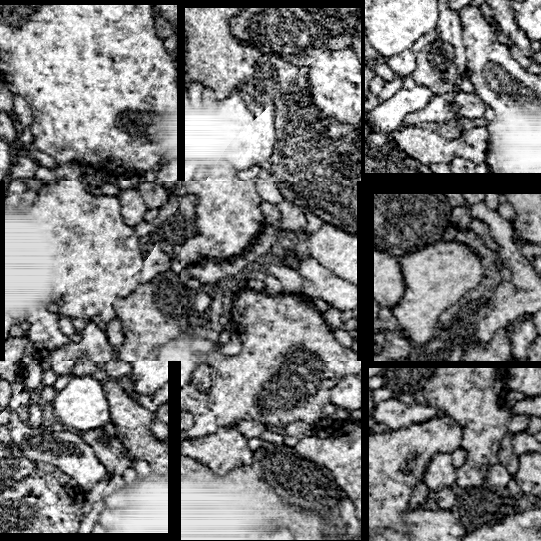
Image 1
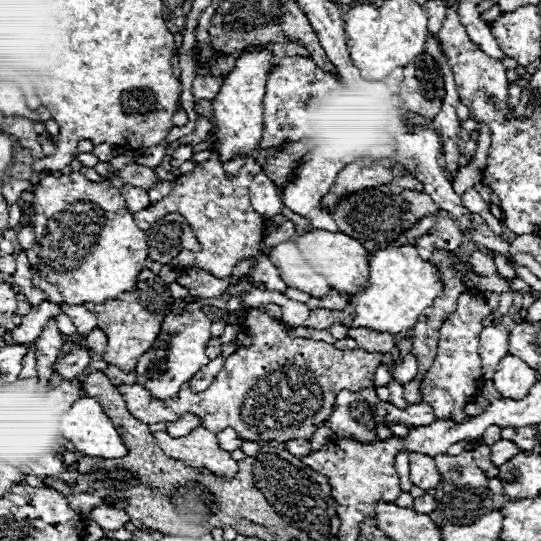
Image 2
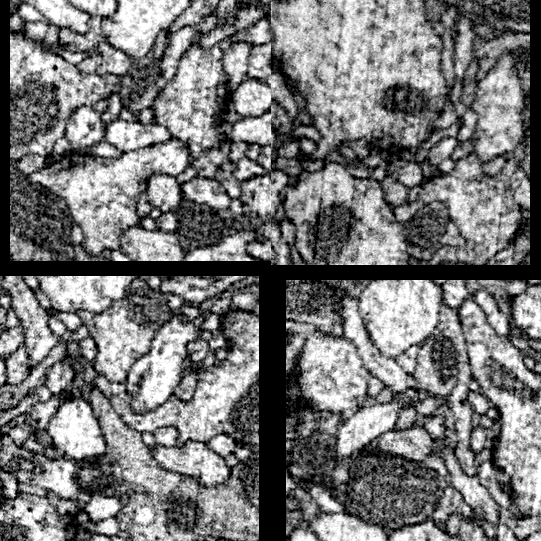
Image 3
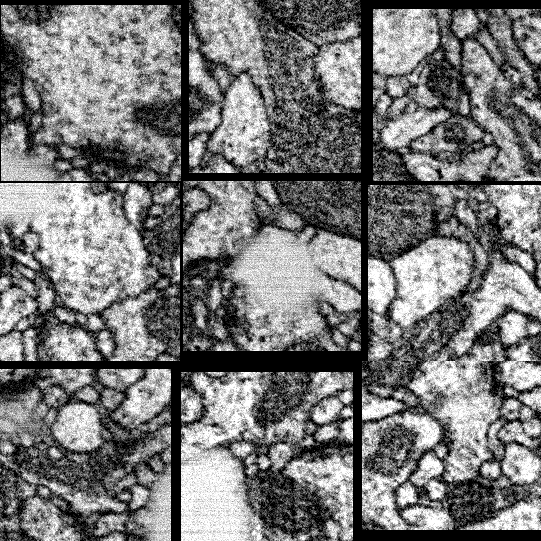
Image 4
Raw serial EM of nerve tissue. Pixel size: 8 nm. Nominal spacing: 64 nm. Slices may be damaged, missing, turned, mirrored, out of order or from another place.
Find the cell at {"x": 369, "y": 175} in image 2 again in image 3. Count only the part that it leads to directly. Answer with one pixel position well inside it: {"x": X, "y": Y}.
{"x": 415, "y": 444}

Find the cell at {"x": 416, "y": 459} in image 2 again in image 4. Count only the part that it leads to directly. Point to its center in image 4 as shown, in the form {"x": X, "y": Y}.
{"x": 431, "y": 467}

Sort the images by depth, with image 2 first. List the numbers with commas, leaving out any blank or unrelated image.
2, 3, 1, 4

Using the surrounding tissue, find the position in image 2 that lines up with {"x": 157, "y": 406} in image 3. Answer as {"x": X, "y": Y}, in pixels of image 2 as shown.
{"x": 169, "y": 401}

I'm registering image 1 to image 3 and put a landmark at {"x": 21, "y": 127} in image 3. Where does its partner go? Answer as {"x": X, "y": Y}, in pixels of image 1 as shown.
{"x": 289, "y": 396}

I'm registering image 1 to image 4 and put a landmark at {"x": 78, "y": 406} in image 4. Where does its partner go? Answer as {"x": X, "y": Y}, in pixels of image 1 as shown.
{"x": 83, "y": 381}

